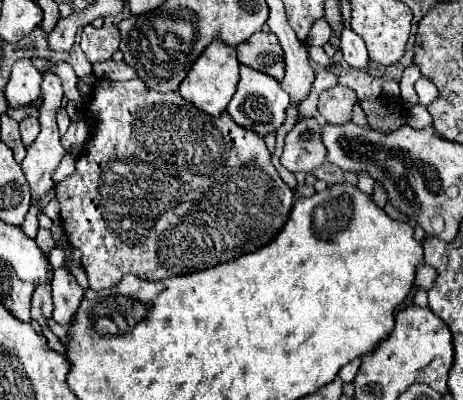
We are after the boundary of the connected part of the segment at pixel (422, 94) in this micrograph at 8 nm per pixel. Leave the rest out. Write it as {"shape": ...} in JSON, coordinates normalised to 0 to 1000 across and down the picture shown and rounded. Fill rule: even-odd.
{"shape":[[[907,193],[903,203],[898,203],[898,233],[903,233],[903,248],[907,248],[907,263],[924,263],[924,258],[933,258],[933,248],[942,243],[942,218],[924,203],[924,198],[916,198],[916,193]]]}

